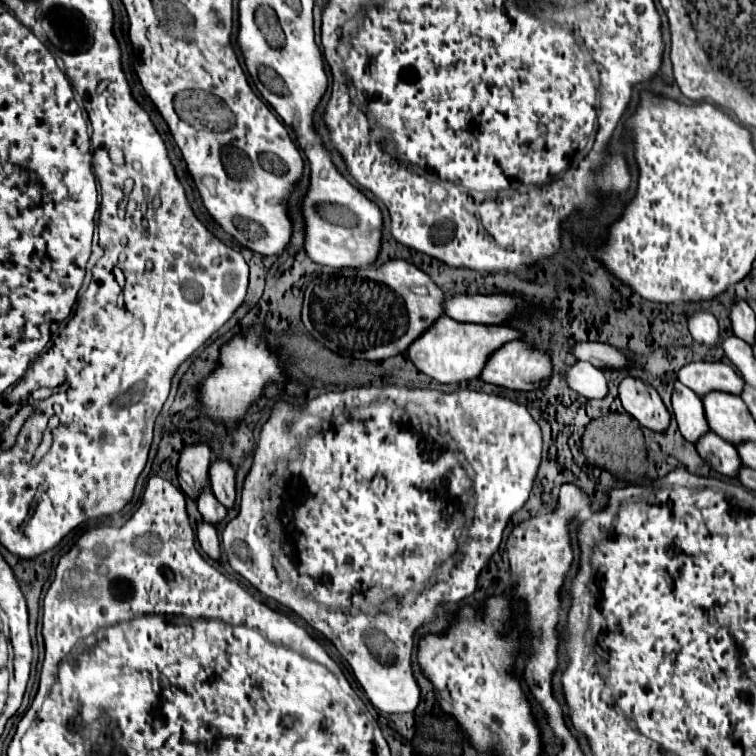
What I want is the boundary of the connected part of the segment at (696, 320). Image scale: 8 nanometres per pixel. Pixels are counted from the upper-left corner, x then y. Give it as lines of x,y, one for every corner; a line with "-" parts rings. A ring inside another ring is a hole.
696,311
696,313
690,313
686,317
688,321
688,329
694,337
694,341
698,343
704,343
704,345
716,345
720,343
720,337
718,337
718,321
712,313
708,311

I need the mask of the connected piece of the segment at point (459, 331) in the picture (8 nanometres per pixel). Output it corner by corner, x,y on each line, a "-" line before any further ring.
438,317
430,331
424,331
410,347
408,355
416,369
438,383
460,383
468,379
476,379
488,359
490,353
512,339
518,339
520,331
504,327
504,325
478,325
478,323
458,323
450,317

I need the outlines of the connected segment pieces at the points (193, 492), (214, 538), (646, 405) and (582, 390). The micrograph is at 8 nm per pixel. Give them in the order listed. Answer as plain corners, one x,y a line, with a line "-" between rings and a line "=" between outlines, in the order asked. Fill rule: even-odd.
206,443
186,445
180,453
178,461
178,483
182,491
196,499
200,489
208,483
208,467
210,467
210,447
=
200,521
196,525
196,537
198,537
198,543
204,549
204,553
218,561
220,559
220,541
218,541
218,533
216,533
214,525
=
626,375
618,385
618,397
622,407
636,419
640,425
652,431
664,431
670,423
670,413
664,407
658,391
644,379
=
586,361
566,367
562,371
562,379
574,393
584,395
586,399
604,399
608,393
604,373

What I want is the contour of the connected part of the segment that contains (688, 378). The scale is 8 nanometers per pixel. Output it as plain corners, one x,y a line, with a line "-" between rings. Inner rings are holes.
722,361
688,363
678,371
678,381
690,387
696,395
704,395
714,389
740,395
744,387
744,379

